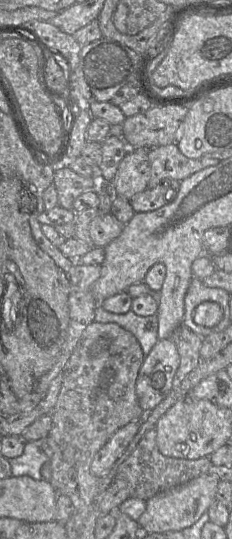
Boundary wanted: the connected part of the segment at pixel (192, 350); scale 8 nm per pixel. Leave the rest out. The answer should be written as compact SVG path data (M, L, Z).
M180 325L170 338L176 345L180 355L180 365L173 379L172 389L177 389L185 377L201 363L200 348L202 337L187 327Z

